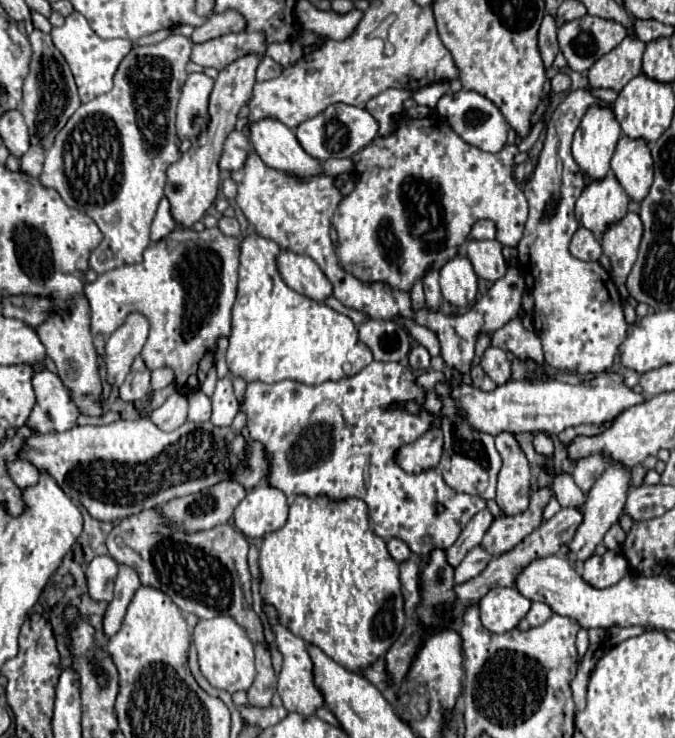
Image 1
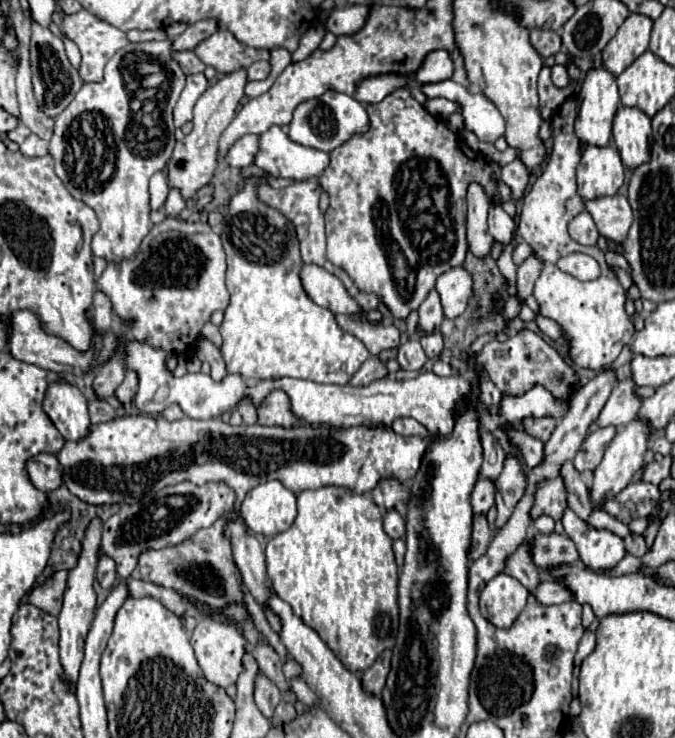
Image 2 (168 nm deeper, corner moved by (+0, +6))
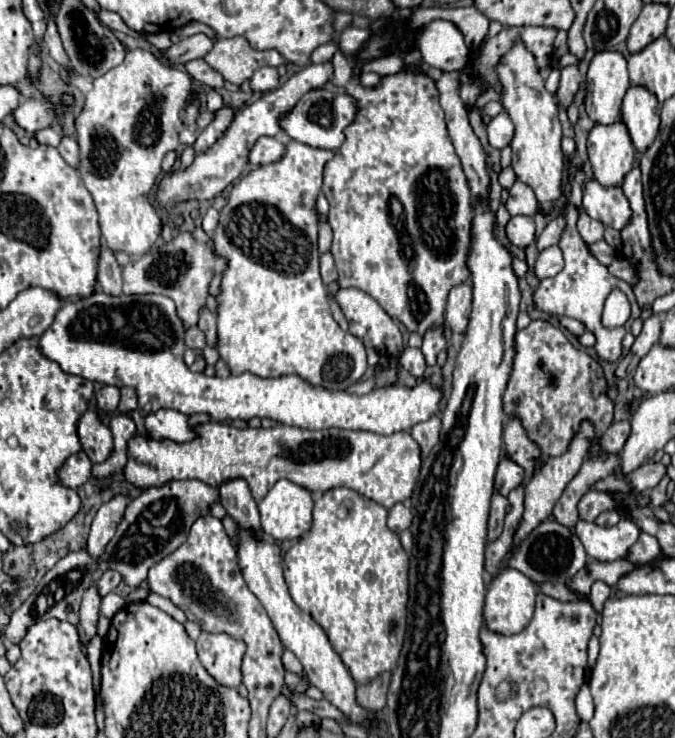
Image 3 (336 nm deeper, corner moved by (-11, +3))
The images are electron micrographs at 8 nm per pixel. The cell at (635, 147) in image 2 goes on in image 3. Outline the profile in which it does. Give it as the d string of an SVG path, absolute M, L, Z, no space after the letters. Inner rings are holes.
M629 86L621 106L621 118L627 122L635 150L643 152L659 132L659 102L645 86Z

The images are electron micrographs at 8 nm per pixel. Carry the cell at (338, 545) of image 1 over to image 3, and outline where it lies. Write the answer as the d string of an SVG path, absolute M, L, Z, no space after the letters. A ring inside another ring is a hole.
M345 486L315 496L311 530L285 554L285 582L291 598L325 630L333 650L341 656L357 684L369 684L379 674L391 672L397 666L405 636L408 573L409 556L403 550L399 536L387 528L387 510Z

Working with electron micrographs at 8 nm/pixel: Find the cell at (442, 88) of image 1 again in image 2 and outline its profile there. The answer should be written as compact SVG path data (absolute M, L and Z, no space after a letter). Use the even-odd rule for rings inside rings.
M434 51L432 55L428 55L428 59L424 59L424 67L416 71L416 83L418 85L440 83L444 79L450 79L452 71L454 67L452 67L450 55L446 51Z

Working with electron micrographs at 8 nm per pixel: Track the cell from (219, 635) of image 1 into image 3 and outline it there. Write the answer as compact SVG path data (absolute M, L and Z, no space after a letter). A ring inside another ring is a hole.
M201 632L201 636L197 638L199 660L221 686L237 688L241 684L243 650L243 642L227 634Z

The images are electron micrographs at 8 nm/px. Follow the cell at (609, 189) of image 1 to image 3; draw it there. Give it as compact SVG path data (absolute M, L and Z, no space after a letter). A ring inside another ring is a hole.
M625 122L595 124L587 138L587 152L595 180L603 186L619 186L627 170L631 170L635 156Z

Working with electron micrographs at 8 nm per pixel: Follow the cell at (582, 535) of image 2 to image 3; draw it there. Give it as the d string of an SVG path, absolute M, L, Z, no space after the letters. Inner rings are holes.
M625 516L611 528L601 528L594 522L581 520L575 532L581 544L585 546L585 552L601 562L613 562L625 558L629 548L637 542L641 534L637 524Z

